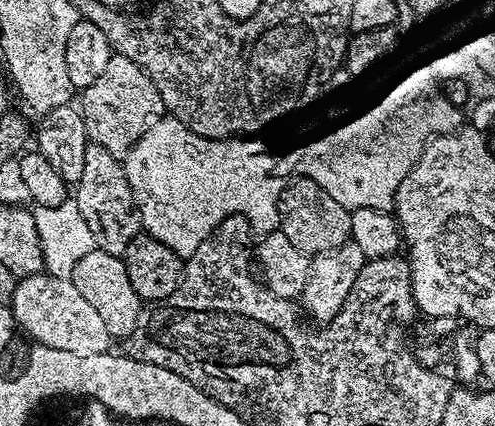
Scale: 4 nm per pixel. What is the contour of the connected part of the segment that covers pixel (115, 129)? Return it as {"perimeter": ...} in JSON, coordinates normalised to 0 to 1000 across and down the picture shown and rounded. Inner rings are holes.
{"perimeter":[[[228,124],[206,178],[168,211],[164,230],[158,256],[170,270],[180,336],[236,366],[257,364],[267,340],[335,268],[327,225],[299,171],[271,141],[236,124]]]}

